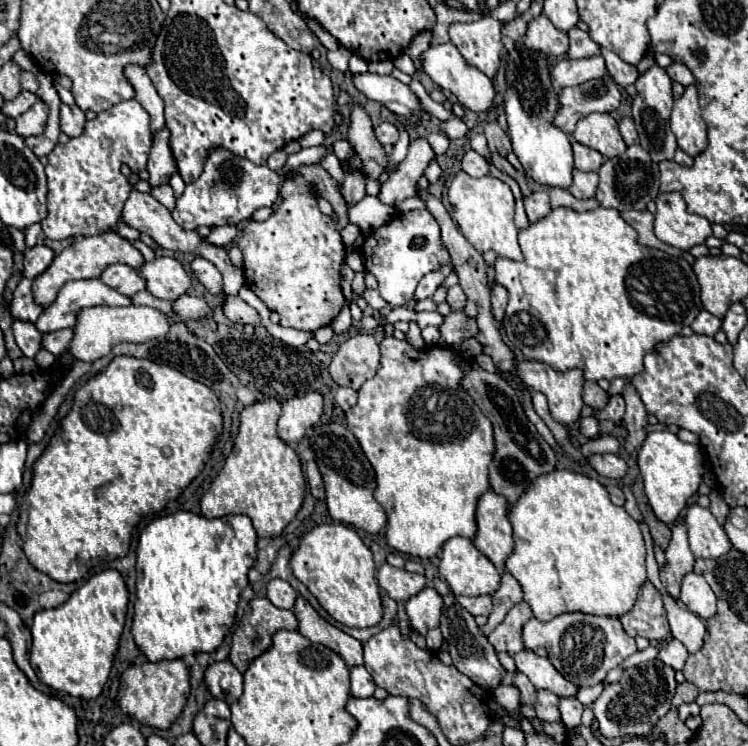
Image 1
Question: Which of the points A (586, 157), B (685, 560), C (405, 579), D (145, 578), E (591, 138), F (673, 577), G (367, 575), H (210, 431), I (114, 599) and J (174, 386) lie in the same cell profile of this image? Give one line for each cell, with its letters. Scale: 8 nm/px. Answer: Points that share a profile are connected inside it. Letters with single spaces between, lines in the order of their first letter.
A
B F
C
D
E
G
H J
I

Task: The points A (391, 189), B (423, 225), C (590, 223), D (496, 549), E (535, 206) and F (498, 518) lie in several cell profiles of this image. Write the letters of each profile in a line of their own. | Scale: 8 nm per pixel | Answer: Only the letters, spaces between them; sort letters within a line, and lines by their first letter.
A
B
C
D F
E

